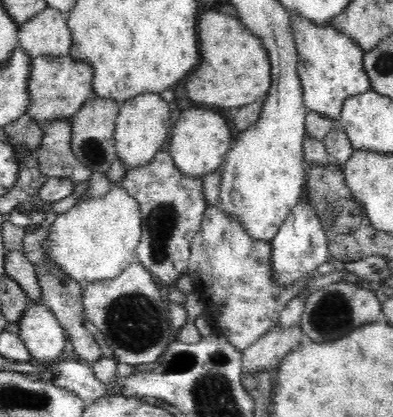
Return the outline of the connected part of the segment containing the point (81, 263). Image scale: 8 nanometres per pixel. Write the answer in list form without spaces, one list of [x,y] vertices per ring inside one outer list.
[[[114,186],[106,195],[80,200],[67,212],[58,214],[51,230],[44,244],[47,245],[50,261],[64,274],[82,284],[100,279],[114,279],[137,261],[137,247],[142,235],[141,209],[136,199],[123,186]]]

